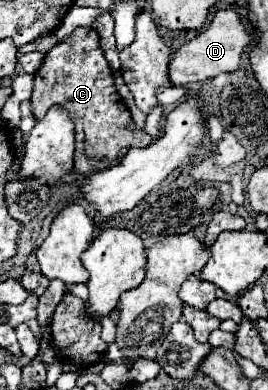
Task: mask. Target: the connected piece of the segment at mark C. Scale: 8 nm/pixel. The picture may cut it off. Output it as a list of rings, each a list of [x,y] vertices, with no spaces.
[[[77,27],[65,41],[57,43],[35,73],[33,115],[41,119],[53,103],[65,107],[75,123],[75,169],[83,175],[113,167],[131,147],[153,143],[153,137],[143,129],[131,129],[131,113],[115,91],[113,73],[99,47],[99,35],[91,27]]]

